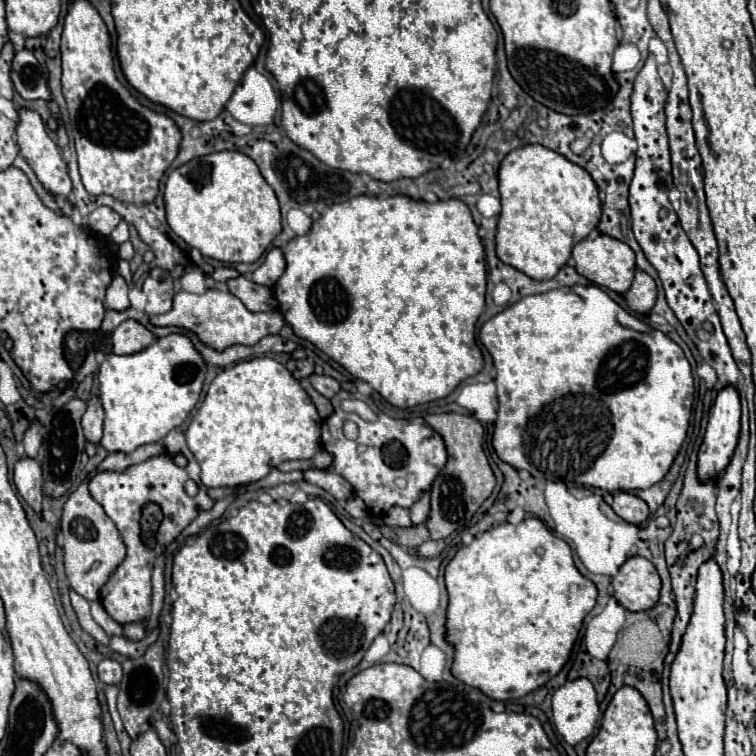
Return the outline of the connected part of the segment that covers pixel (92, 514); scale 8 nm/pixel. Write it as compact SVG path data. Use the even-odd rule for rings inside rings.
M85 478L75 492L71 492L61 514L61 534L65 552L65 574L71 588L87 600L97 600L101 586L125 558L125 546L113 520L105 514L103 506L89 494L89 478Z

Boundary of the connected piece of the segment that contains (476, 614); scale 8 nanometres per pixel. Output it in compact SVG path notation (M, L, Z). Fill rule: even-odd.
M529 516L521 524L499 524L497 528L491 528L479 536L469 546L463 546L457 550L455 558L445 568L445 582L449 592L449 608L447 608L447 640L455 646L455 660L453 660L453 676L473 688L479 688L483 694L487 694L493 700L509 700L509 698L521 698L539 686L543 686L547 680L551 680L569 660L571 648L579 636L579 630L583 626L583 618L593 610L595 606L595 584L581 576L581 572L575 568L571 558L571 548L563 538L557 538L539 518Z

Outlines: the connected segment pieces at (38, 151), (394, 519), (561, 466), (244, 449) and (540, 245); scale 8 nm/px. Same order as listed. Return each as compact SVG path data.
M19 110L19 124L17 124L17 146L19 146L19 154L27 160L27 164L33 168L33 172L37 174L37 180L43 184L43 188L53 194L53 196L63 196L67 198L71 192L71 182L69 182L69 174L67 174L67 164L61 158L61 152L57 148L57 144L49 138L45 124L41 122L41 116L33 110Z
M393 506L393 508L385 514L383 522L385 522L387 526L399 526L399 528L407 528L407 526L411 526L409 512L407 512L407 508L401 508L401 506Z
M575 284L573 290L569 286L563 286L563 288L557 288L551 292L525 296L519 302L507 306L497 316L489 318L479 330L479 340L493 356L497 370L495 384L497 384L497 396L499 396L499 412L497 412L495 432L493 432L493 448L495 448L497 456L517 470L521 470L521 468L529 470L531 476L537 480L561 480L565 484L601 488L607 492L615 492L615 490L631 492L631 490L649 488L649 486L661 482L663 476L669 472L669 468L681 448L679 446L679 394L691 394L691 392L695 392L695 388L693 388L691 364L685 358L681 346L675 344L661 330L651 330L651 332L643 332L643 330L651 330L651 326L647 326L645 322L641 322L639 318L635 318L633 314L623 310L617 302L613 302L595 284Z
M251 358L237 362L215 376L201 408L191 418L185 438L187 448L201 466L201 482L207 488L239 486L265 478L279 462L313 458L321 448L321 416L309 394L283 364L273 358Z
M531 144L517 148L505 156L499 166L499 192L501 192L501 214L497 226L497 256L501 262L521 270L529 278L547 280L553 278L571 258L571 248L589 236L601 218L601 200L593 178L585 168L569 162L565 156L541 146Z

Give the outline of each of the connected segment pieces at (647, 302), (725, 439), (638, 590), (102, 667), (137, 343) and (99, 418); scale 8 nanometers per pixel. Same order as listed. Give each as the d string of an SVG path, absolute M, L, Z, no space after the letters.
M637 270L631 288L625 292L625 300L627 300L629 310L647 314L647 312L653 308L655 300L657 300L657 286L655 286L655 280L653 280L647 272Z
M723 388L717 398L715 404L711 408L709 414L709 424L707 424L707 432L699 450L699 462L697 462L697 474L699 480L709 482L709 480L717 480L723 470L729 466L735 446L737 446L737 438L739 438L739 416L741 416L741 404L739 404L739 394L735 388Z
M631 556L611 580L617 602L631 612L649 610L659 600L661 578L657 568L641 556Z
M105 658L105 660L99 662L97 672L101 682L105 682L105 684L115 684L115 686L121 682L121 676L123 676L121 664L115 662L115 660L109 660L109 658Z
M125 320L113 330L113 352L115 354L135 354L155 340L155 334L135 320Z
M91 396L89 398L87 412L81 418L81 424L83 424L83 430L85 430L87 442L99 444L101 434L103 434L103 416L105 416L105 412L103 412L103 406L99 402L99 396Z

